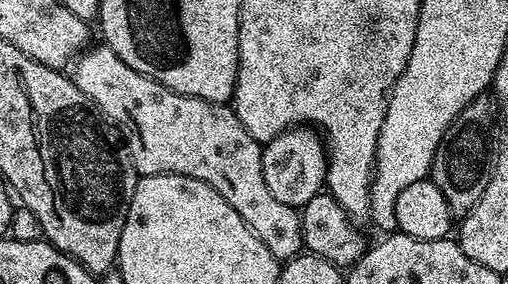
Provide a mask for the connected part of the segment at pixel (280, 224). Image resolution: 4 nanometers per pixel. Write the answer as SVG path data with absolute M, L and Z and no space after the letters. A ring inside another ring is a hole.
M105 44L91 45L79 54L72 66L72 77L76 88L80 88L80 92L84 92L84 96L88 96L88 100L117 126L139 175L179 174L204 180L208 188L220 192L220 196L224 196L224 200L228 200L228 204L236 208L240 220L244 220L244 224L248 224L248 228L252 228L252 232L260 236L264 248L268 248L268 252L272 252L272 256L277 258L279 263L285 264L297 254L303 253L302 220L299 211L288 204L280 204L280 201L274 200L269 194L261 167L263 143L257 142L248 132L248 128L240 124L229 105L177 94L164 84L136 72L136 68L128 68L128 64L124 64L124 60L120 60L120 56L116 56L116 52L112 52L112 48Z

